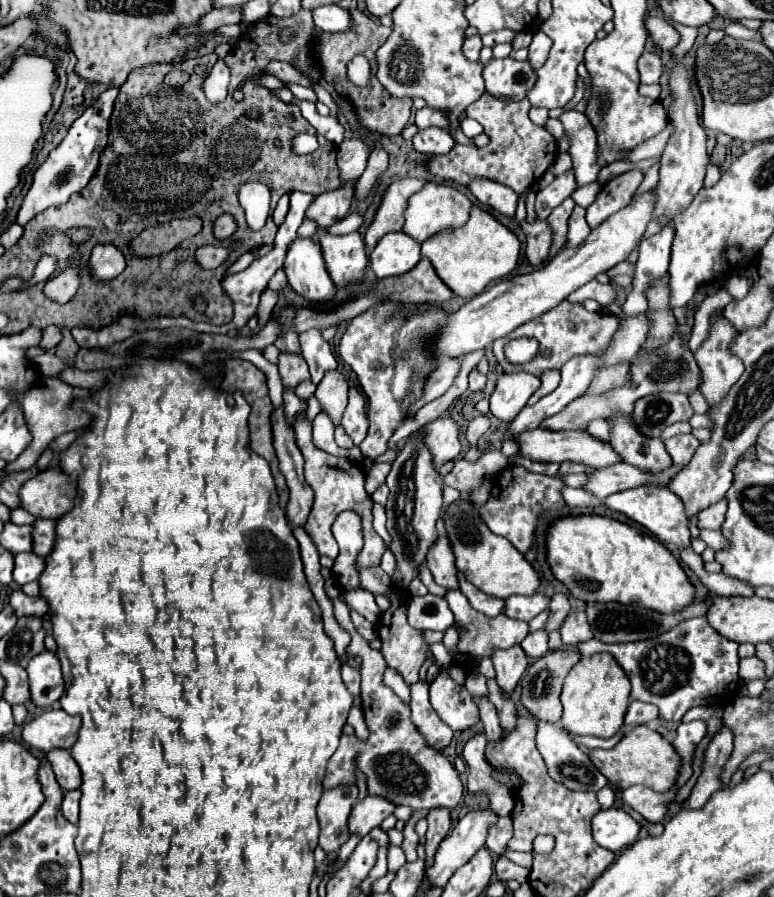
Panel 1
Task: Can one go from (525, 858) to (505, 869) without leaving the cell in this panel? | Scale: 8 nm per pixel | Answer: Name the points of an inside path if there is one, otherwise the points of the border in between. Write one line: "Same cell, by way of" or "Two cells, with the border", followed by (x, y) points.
Two cells, with the border (505, 856), (507, 857), (507, 859), (513, 861), (513, 863), (516, 863), (517, 865), (520, 865), (521, 867), (530, 870)

